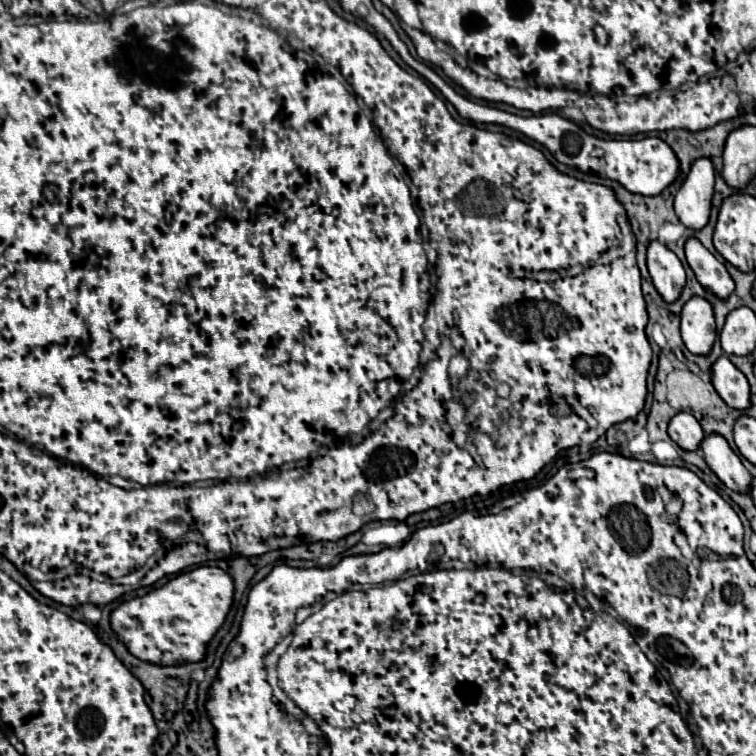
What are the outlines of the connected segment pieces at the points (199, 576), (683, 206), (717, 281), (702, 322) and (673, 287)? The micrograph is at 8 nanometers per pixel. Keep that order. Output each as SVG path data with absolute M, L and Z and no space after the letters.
M198 566L146 596L122 602L112 612L112 630L118 632L118 638L140 660L166 666L198 662L204 658L208 640L216 634L228 614L232 594L234 584L230 574L216 566Z
M706 158L694 160L686 180L674 198L674 210L680 222L692 230L706 226L710 216L710 200L714 192L714 166Z
M688 238L684 250L690 268L706 290L720 298L726 298L734 290L734 280L730 278L726 266L712 252L708 252L698 238Z
M692 296L682 308L682 340L692 354L708 354L716 340L712 304L702 296Z
M652 240L648 244L646 262L648 262L648 272L652 276L652 282L658 294L666 302L674 302L680 296L682 286L686 284L686 272L678 256L662 242Z

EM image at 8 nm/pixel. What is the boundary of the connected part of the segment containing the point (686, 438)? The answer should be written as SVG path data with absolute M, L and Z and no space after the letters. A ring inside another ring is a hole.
M678 412L668 424L668 436L684 450L698 450L704 438L704 430L692 414Z

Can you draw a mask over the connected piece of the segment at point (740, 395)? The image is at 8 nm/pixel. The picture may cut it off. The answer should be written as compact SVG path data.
M722 354L710 368L712 386L720 394L720 398L738 410L746 410L750 406L750 386L746 376L730 362L726 354Z

